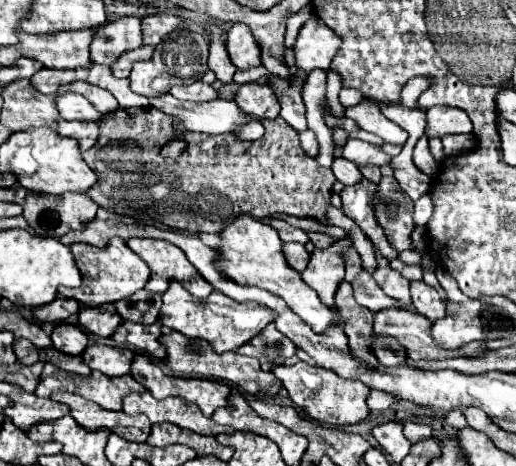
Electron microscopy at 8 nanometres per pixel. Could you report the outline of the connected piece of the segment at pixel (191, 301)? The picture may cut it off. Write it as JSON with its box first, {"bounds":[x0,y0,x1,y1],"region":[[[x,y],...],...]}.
{"bounds":[159,280,273,352],"region":[[[171,280],[169,290],[163,294],[163,306],[159,314],[159,322],[169,326],[189,338],[203,338],[215,352],[237,350],[255,338],[269,322],[273,322],[273,314],[259,314],[259,304],[249,302],[235,302],[221,292],[213,292],[207,298],[191,296],[179,282]]]}

